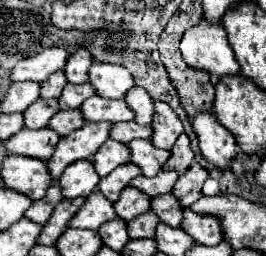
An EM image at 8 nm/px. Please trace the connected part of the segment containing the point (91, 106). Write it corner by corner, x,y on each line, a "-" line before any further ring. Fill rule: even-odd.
89,97
81,105
83,117
87,121
111,121
111,123
121,123
121,121
131,121
135,113
129,109
129,105
123,99
103,99
103,97

